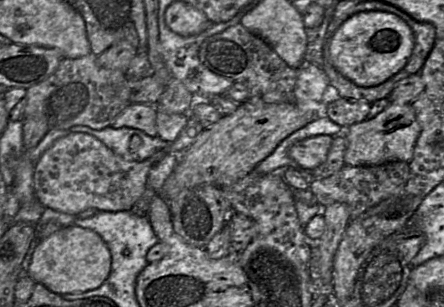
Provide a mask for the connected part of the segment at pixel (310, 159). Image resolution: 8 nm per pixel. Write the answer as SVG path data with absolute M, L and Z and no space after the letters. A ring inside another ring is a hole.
M318 135L294 144L290 157L302 168L313 170L325 162L334 136Z

